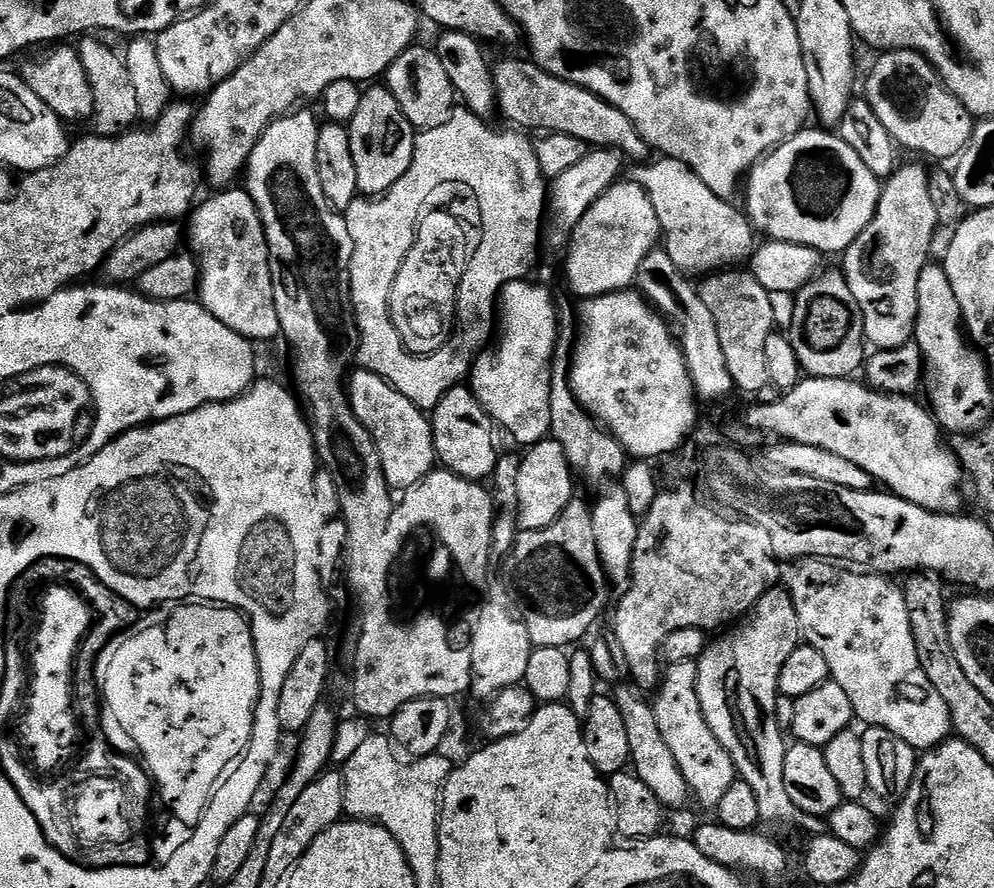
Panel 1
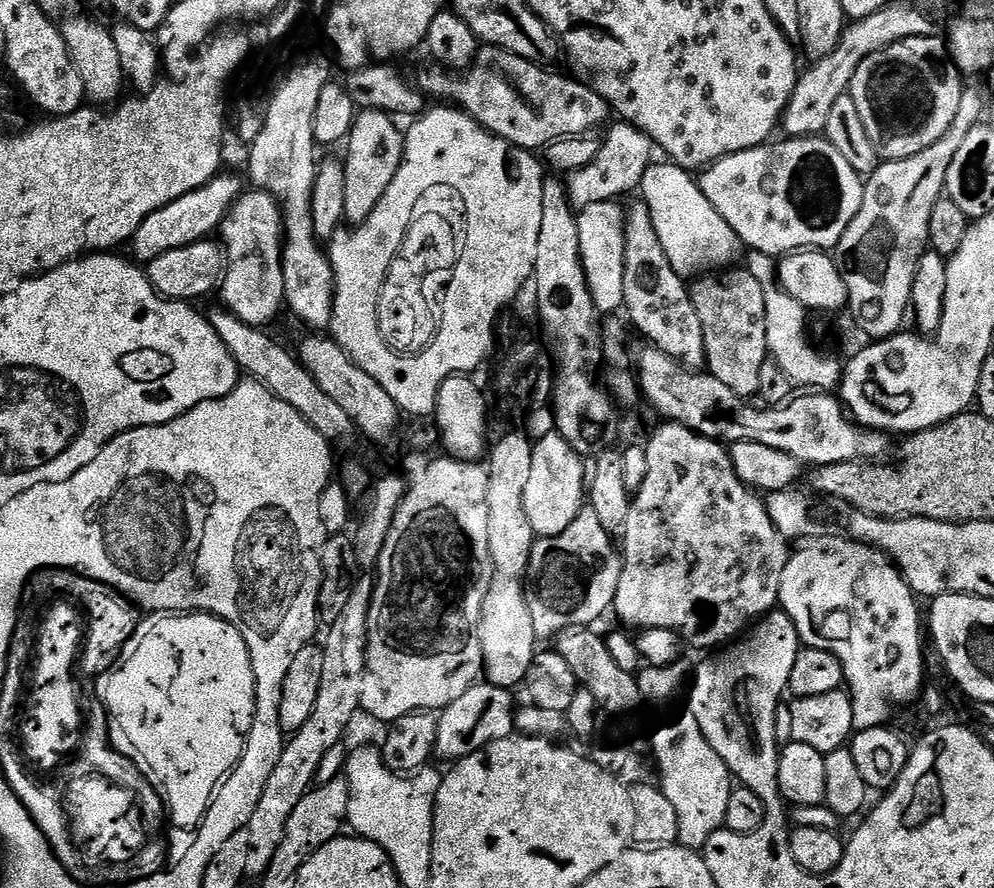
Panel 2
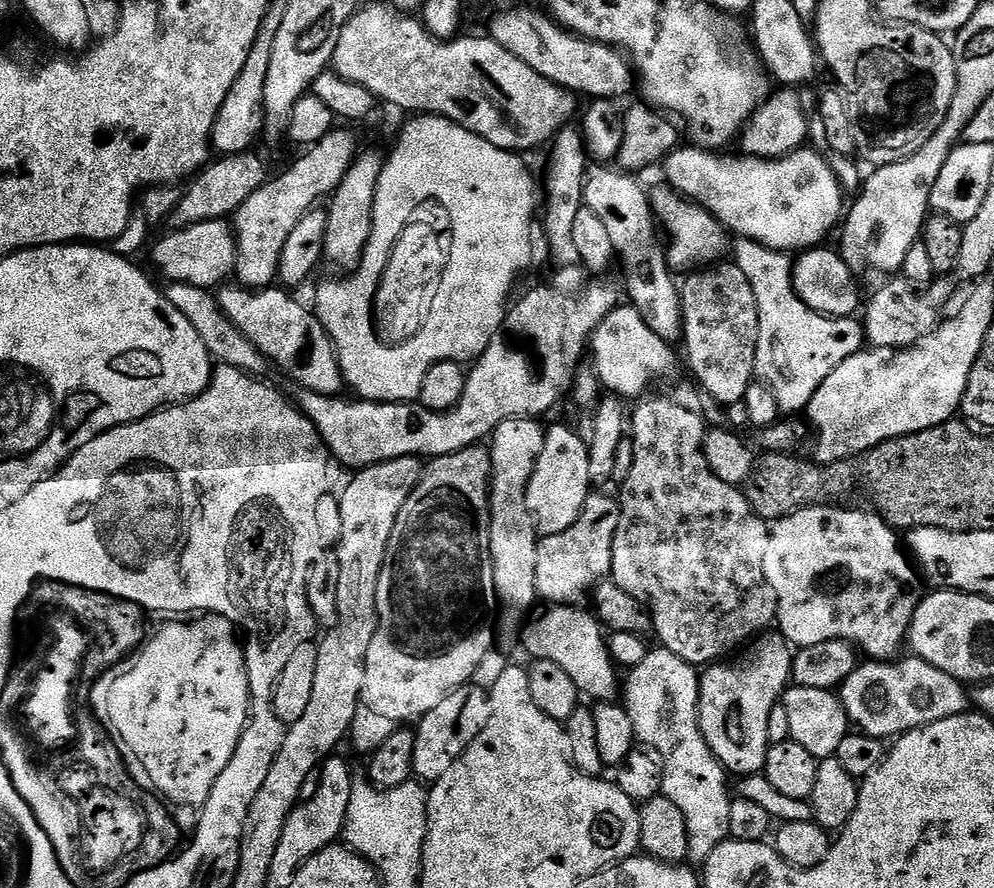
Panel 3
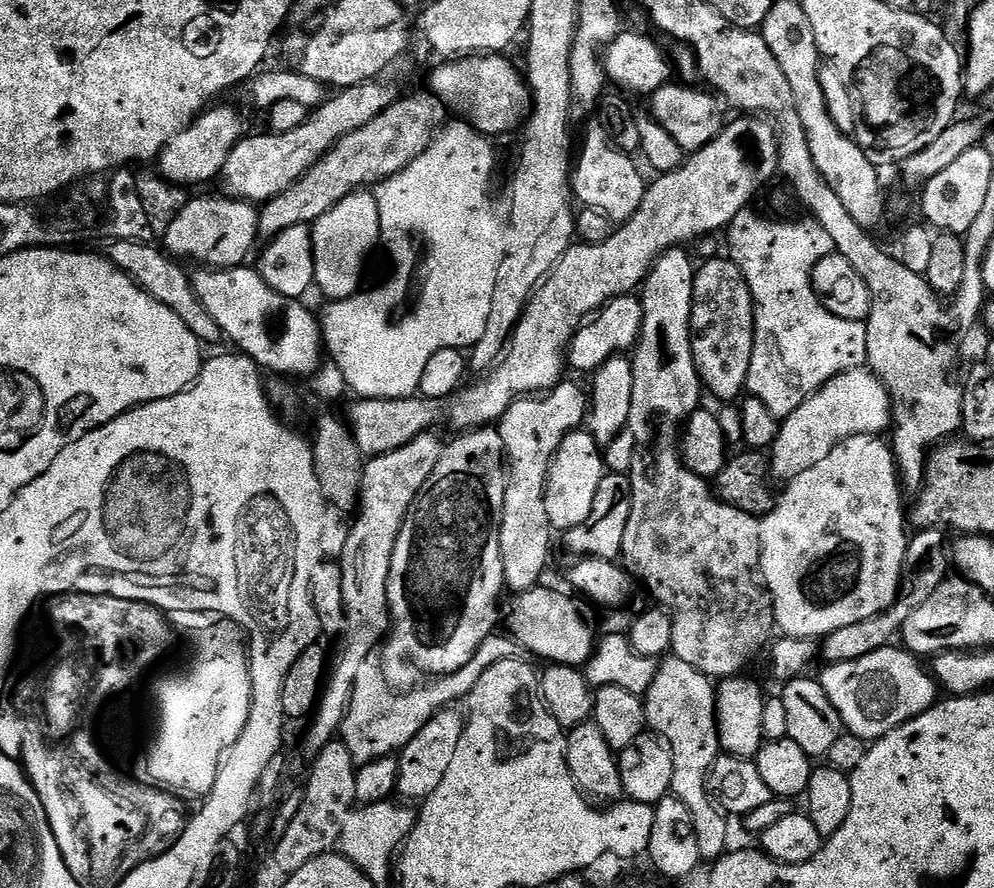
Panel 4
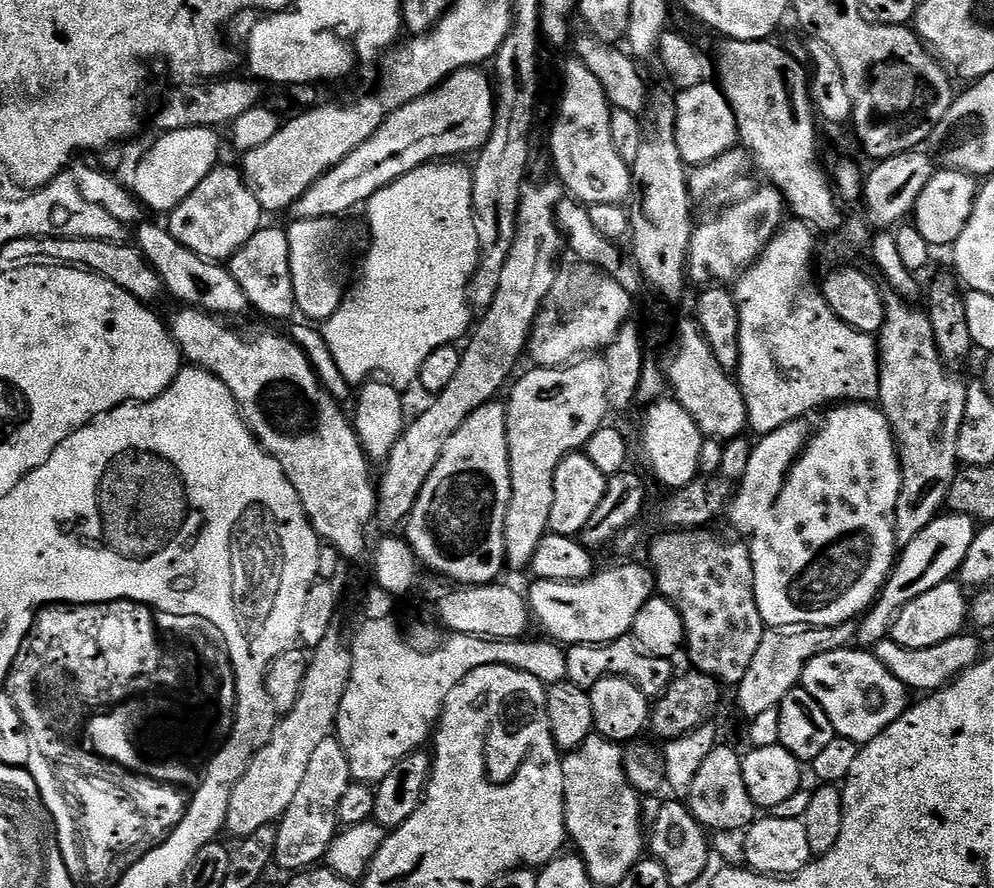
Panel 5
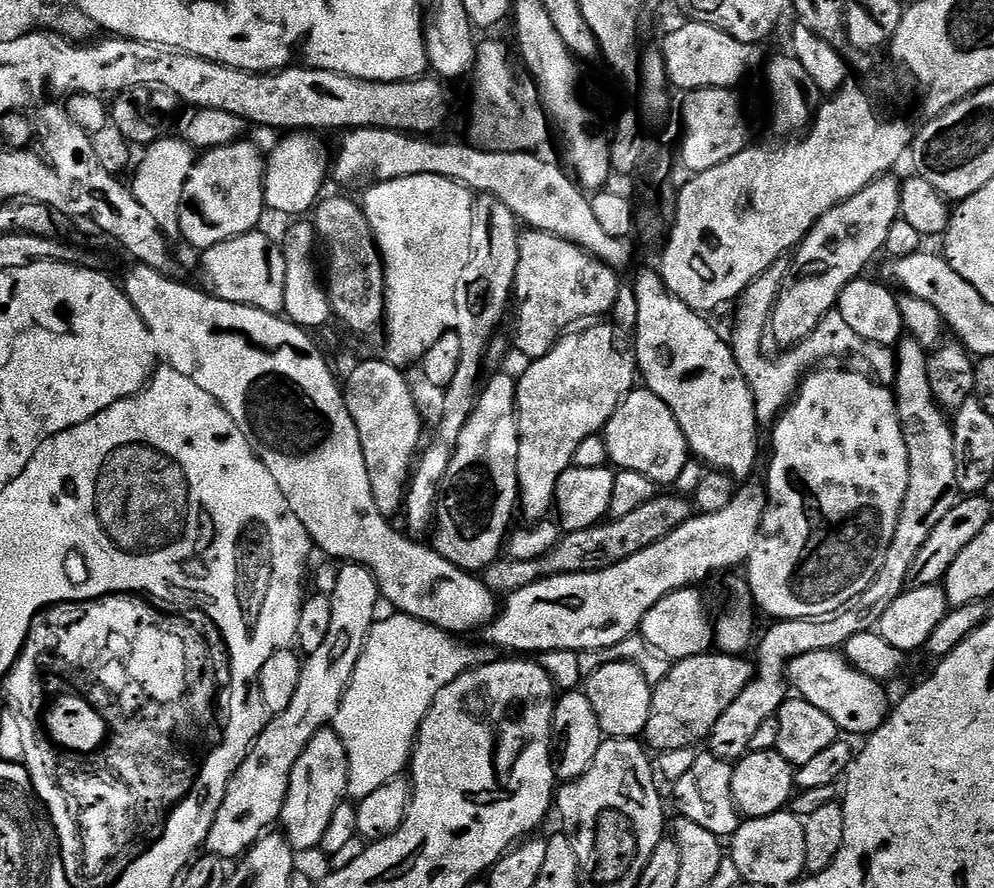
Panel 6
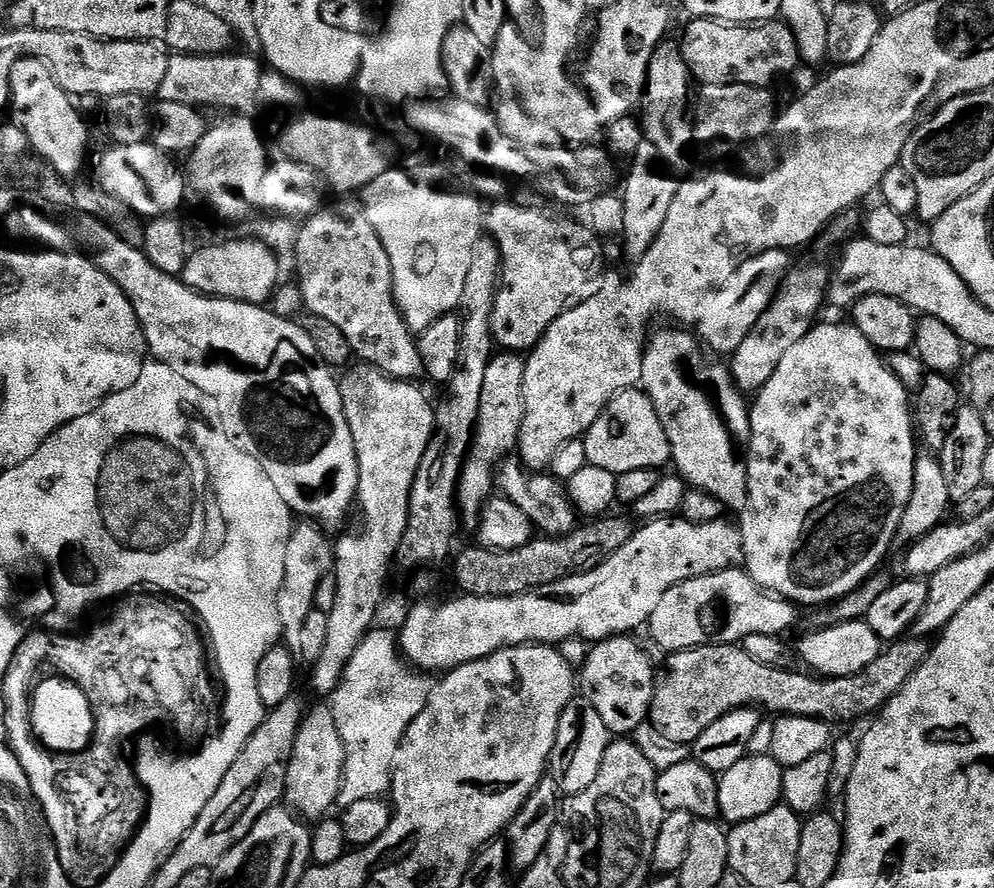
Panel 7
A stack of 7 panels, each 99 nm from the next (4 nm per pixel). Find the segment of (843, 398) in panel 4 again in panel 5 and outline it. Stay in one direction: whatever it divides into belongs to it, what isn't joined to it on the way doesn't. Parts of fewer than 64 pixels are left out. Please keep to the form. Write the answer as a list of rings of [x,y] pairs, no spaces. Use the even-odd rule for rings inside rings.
[[[795,420],[786,426],[778,426],[770,434],[759,437],[752,444],[752,453],[747,463],[745,476],[734,488],[734,495],[726,509],[726,520],[729,520],[740,532],[754,534],[770,518],[770,510],[778,500],[778,494],[784,488],[784,479],[792,469],[805,444],[810,439],[810,428],[804,420]]]

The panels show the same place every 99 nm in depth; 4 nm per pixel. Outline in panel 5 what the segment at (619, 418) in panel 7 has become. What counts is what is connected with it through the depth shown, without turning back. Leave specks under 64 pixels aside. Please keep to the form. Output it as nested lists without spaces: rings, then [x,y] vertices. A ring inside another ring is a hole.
[[[661,398],[647,405],[644,425],[640,428],[640,440],[644,443],[644,456],[652,472],[668,487],[675,490],[697,479],[700,455],[704,452],[706,437],[690,414],[674,398]]]

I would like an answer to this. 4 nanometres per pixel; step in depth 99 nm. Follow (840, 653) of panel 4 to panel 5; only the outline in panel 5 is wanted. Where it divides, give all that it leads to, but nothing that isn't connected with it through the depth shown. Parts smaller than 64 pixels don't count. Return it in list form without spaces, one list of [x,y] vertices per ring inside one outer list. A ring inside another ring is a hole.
[[[961,512],[941,514],[937,516],[934,522],[930,522],[930,526],[926,526],[926,530],[922,530],[922,534],[918,534],[918,538],[914,538],[914,542],[903,545],[902,551],[899,553],[893,567],[892,575],[888,577],[887,582],[884,584],[883,591],[880,592],[875,604],[868,609],[866,615],[859,621],[855,643],[861,649],[872,650],[883,640],[889,639],[892,635],[894,622],[898,618],[898,614],[902,614],[902,610],[906,605],[914,602],[914,598],[922,598],[922,594],[926,594],[926,590],[934,590],[934,586],[953,579],[959,573],[962,562],[974,542],[977,531],[977,521],[973,520],[971,516],[963,516]]]

